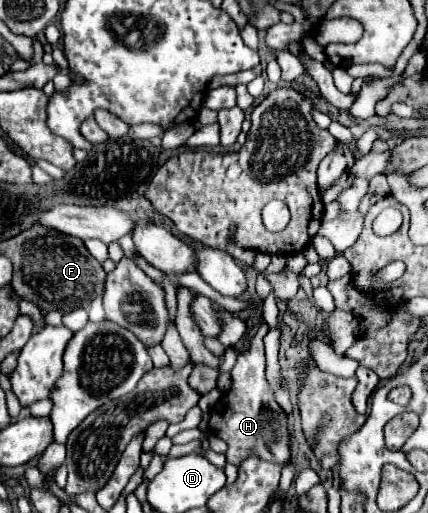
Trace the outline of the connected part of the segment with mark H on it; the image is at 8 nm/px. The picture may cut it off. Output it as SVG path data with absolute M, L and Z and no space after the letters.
M263 322L259 332L253 338L251 350L241 354L237 350L237 364L231 372L231 388L221 396L221 400L211 408L209 414L209 430L229 444L227 462L239 466L245 458L257 456L269 462L287 464L289 462L289 432L287 432L287 418L279 404L273 398L273 392L265 380L265 350L263 338L269 326Z

